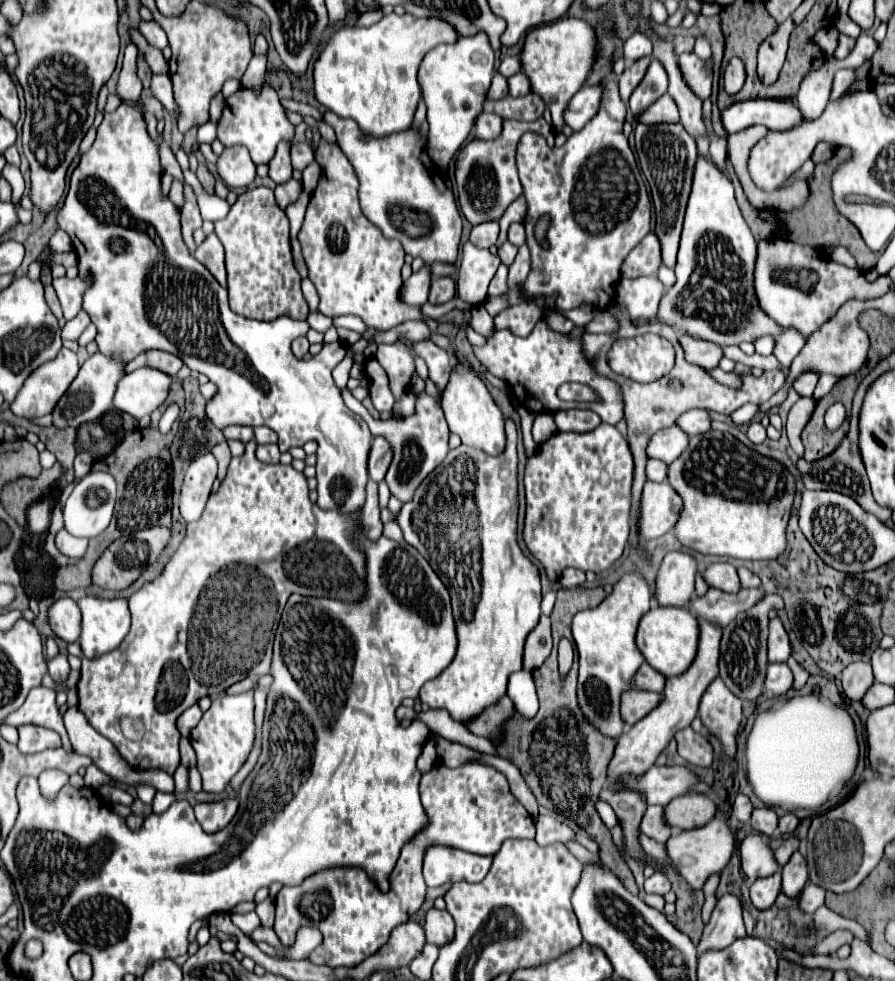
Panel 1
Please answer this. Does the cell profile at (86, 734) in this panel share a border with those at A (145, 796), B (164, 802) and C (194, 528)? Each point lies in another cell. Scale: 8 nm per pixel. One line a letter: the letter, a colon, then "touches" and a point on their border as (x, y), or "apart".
A: touches (148, 783)
B: touches (165, 792)
C: touches (117, 749)

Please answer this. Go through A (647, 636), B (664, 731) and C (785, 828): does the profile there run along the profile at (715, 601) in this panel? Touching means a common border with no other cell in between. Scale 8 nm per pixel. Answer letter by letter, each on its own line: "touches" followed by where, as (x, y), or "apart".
A: touches (692, 612)
B: touches (710, 621)
C: apart

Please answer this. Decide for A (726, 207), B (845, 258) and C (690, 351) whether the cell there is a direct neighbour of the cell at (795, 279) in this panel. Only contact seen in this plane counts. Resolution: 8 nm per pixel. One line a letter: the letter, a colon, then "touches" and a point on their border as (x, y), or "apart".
A: touches (760, 306)
B: touches (833, 260)
C: apart

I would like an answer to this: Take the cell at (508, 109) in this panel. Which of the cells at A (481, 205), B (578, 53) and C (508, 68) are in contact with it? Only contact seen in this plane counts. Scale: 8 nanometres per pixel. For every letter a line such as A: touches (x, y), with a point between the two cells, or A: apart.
A: touches (523, 120)
B: touches (541, 98)
C: apart

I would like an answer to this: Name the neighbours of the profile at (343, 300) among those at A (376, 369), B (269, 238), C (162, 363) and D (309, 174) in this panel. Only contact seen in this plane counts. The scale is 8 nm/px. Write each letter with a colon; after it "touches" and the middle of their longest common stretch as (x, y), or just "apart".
A: apart
B: touches (292, 259)
C: apart
D: touches (319, 175)

